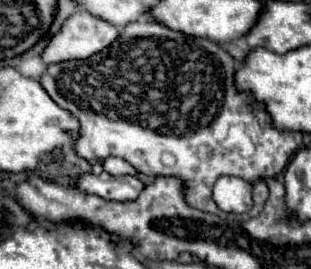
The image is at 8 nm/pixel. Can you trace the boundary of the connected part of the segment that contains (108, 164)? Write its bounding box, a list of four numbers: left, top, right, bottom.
[103,158,135,174]

